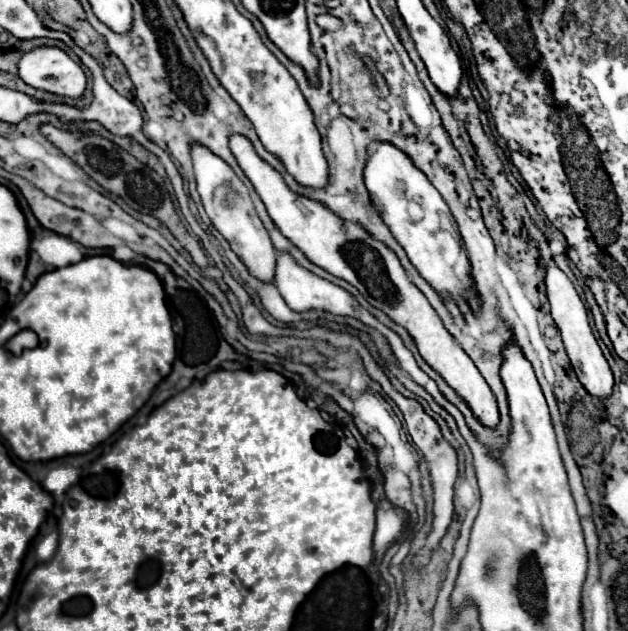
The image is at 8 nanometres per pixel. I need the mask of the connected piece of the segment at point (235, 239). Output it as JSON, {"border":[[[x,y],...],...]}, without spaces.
{"border":[[[193,145],[193,167],[195,167],[195,179],[197,179],[197,191],[203,201],[203,207],[213,223],[213,227],[227,239],[231,245],[231,251],[247,265],[249,273],[263,281],[263,283],[273,283],[275,279],[275,267],[277,267],[277,251],[269,239],[267,229],[263,227],[261,219],[257,217],[257,211],[253,207],[251,195],[243,181],[233,173],[233,169],[213,155],[207,147],[203,145]]]}

